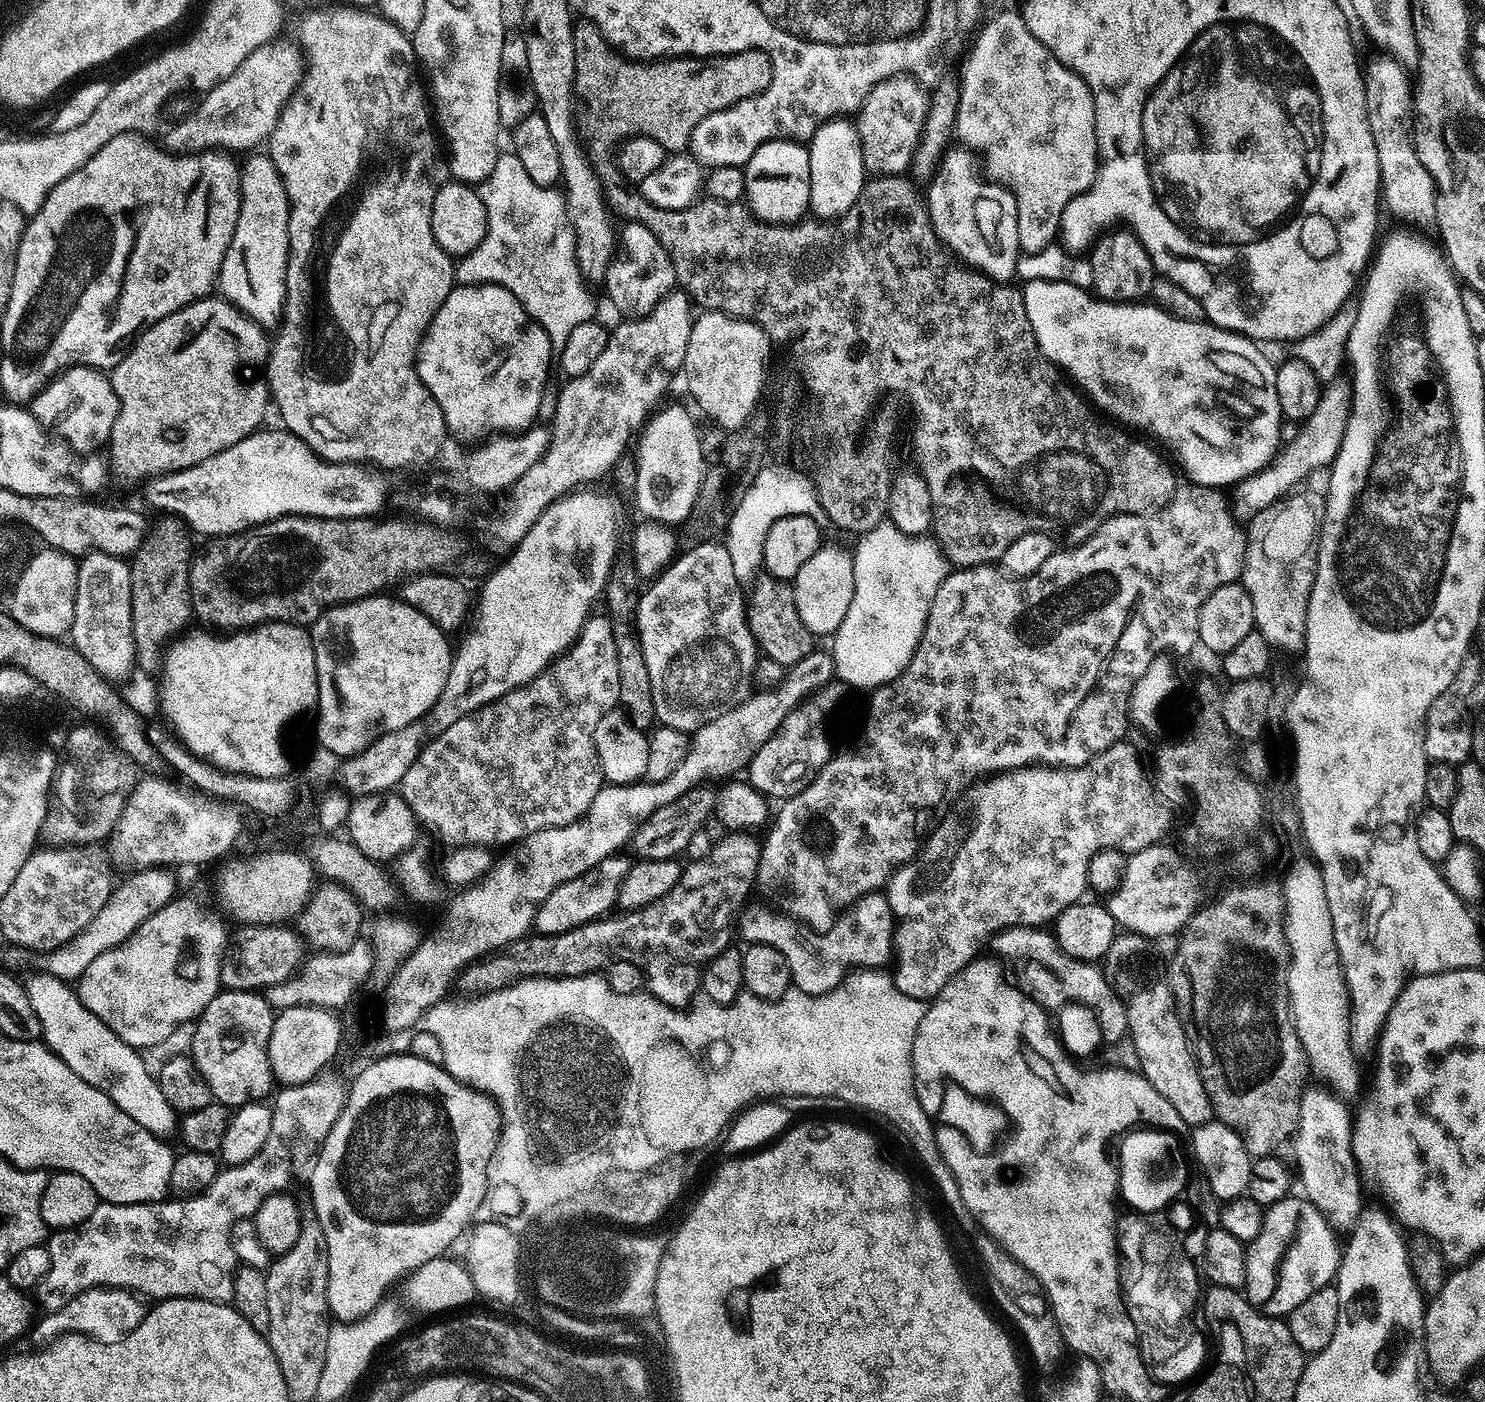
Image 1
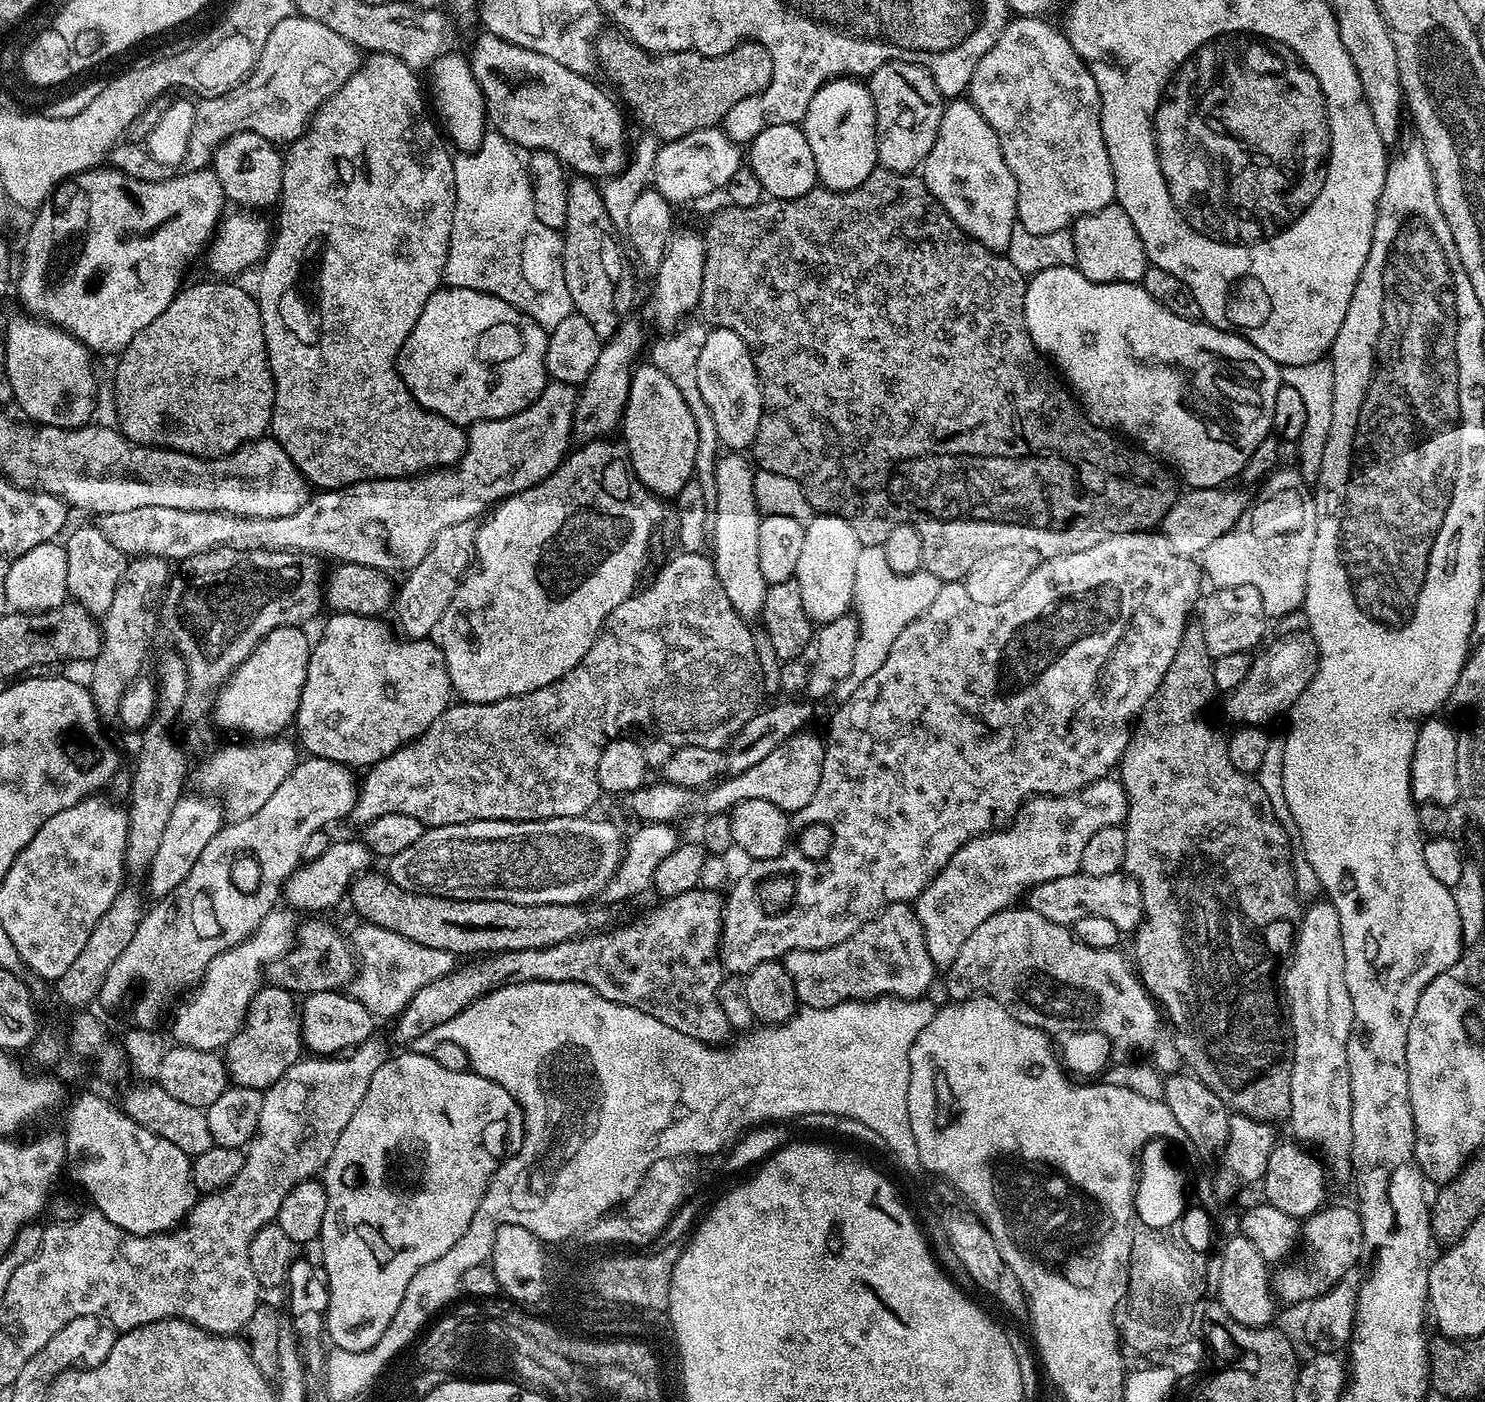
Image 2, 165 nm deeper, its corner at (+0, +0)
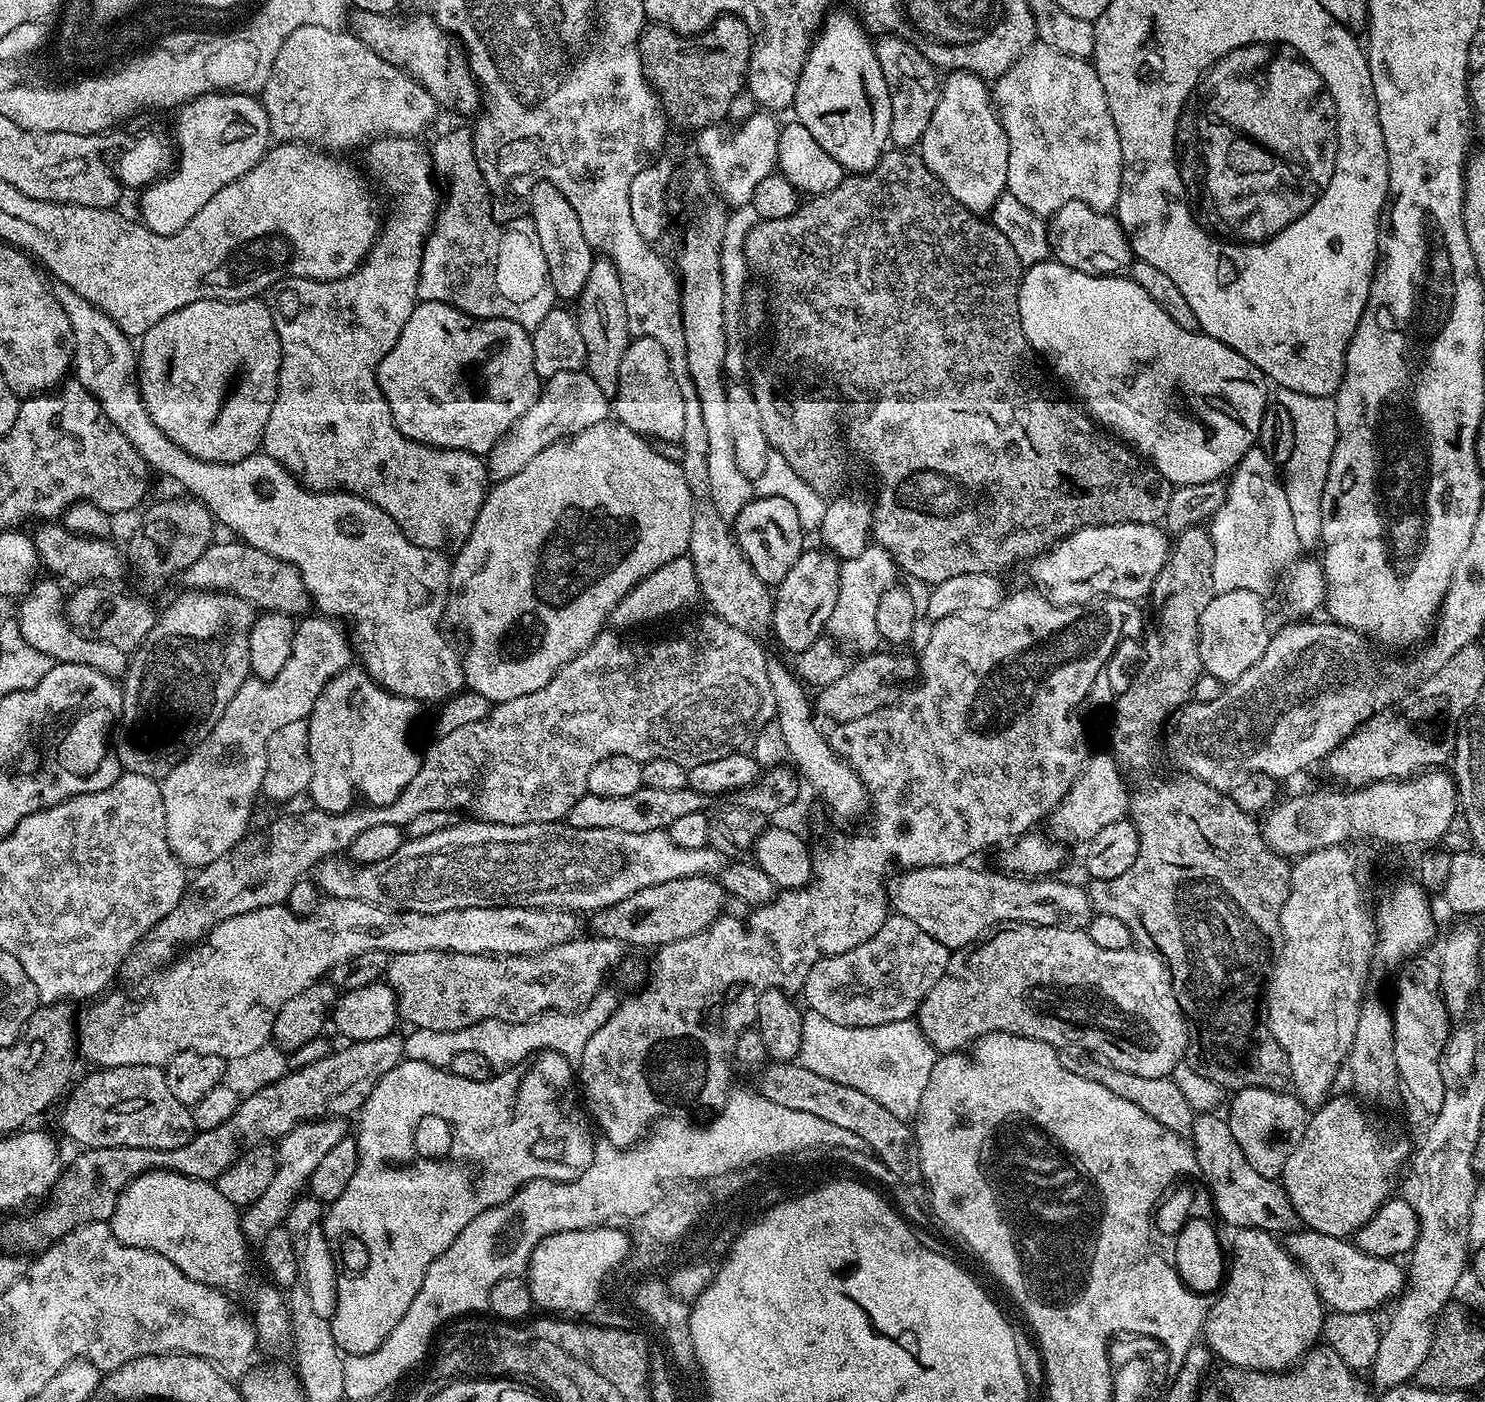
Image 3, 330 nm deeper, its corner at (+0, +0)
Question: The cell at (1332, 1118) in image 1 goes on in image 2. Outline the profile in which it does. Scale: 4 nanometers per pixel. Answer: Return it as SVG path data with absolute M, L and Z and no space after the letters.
M1324 898L1309 904L1312 905L1303 909L1294 937L1290 953L1292 961L1289 964L1287 961L1282 972L1282 996L1292 1026L1288 1120L1297 1141L1313 1149L1320 1148L1316 1150L1331 1179L1347 1181L1352 1175L1352 1131L1346 1046L1352 1033L1354 1010L1350 990L1346 990L1346 958L1342 954L1342 926L1338 922L1338 910Z

